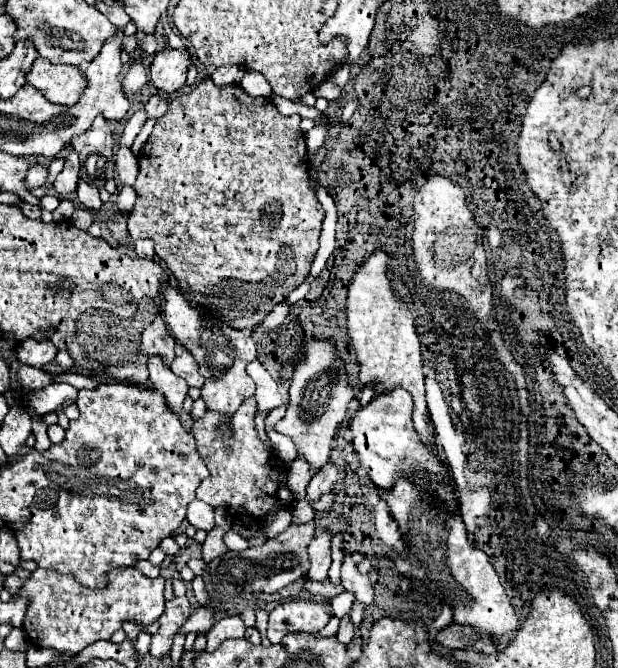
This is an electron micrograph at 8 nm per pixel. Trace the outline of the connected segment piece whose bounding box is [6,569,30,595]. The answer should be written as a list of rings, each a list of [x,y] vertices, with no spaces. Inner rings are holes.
[[[18,569],[14,575],[8,575],[8,577],[6,577],[6,589],[14,595],[14,591],[20,589],[28,579],[30,579],[30,571]]]

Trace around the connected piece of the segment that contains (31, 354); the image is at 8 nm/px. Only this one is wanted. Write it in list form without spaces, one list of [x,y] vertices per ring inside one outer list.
[[[48,329],[46,337],[42,337],[42,341],[38,341],[34,337],[20,341],[18,349],[16,349],[18,359],[30,367],[42,367],[42,365],[54,361],[58,349],[54,349],[54,345],[50,341],[50,333],[54,333],[54,329]]]

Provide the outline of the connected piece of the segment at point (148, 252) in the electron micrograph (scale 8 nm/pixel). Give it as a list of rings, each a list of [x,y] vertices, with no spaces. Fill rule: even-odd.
[[[140,239],[140,241],[136,241],[136,243],[134,243],[134,251],[136,251],[138,255],[142,255],[142,257],[156,259],[156,255],[154,255],[154,243],[152,243],[152,239]]]

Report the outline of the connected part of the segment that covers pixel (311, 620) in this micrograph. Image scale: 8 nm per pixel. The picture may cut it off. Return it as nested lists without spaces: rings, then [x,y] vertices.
[[[284,601],[270,613],[268,639],[278,643],[288,633],[318,633],[330,617],[330,603]]]

